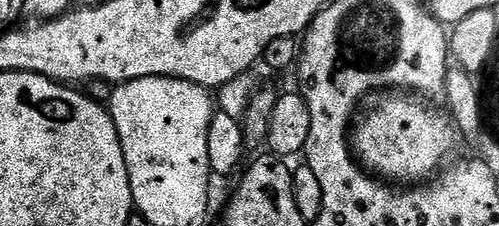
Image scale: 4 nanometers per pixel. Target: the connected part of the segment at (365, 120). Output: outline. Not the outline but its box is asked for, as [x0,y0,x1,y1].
[350,93,458,185]

